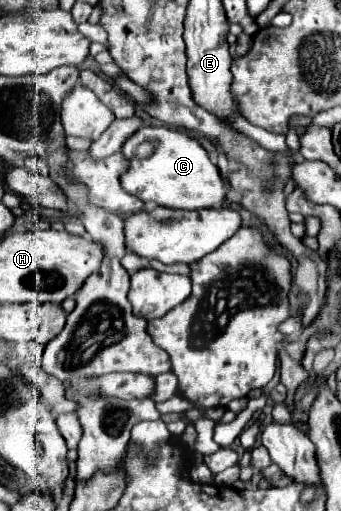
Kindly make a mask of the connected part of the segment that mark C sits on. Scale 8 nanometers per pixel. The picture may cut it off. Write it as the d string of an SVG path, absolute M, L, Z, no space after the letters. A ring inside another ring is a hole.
M144 126L126 140L126 146L122 146L122 154L128 160L128 168L120 178L122 188L144 202L184 210L214 208L224 202L224 188L218 168L210 162L208 152L202 148L202 144L180 130L172 130L166 126L160 128ZM144 142L154 144L154 152L146 158L138 158L134 150L138 144Z

